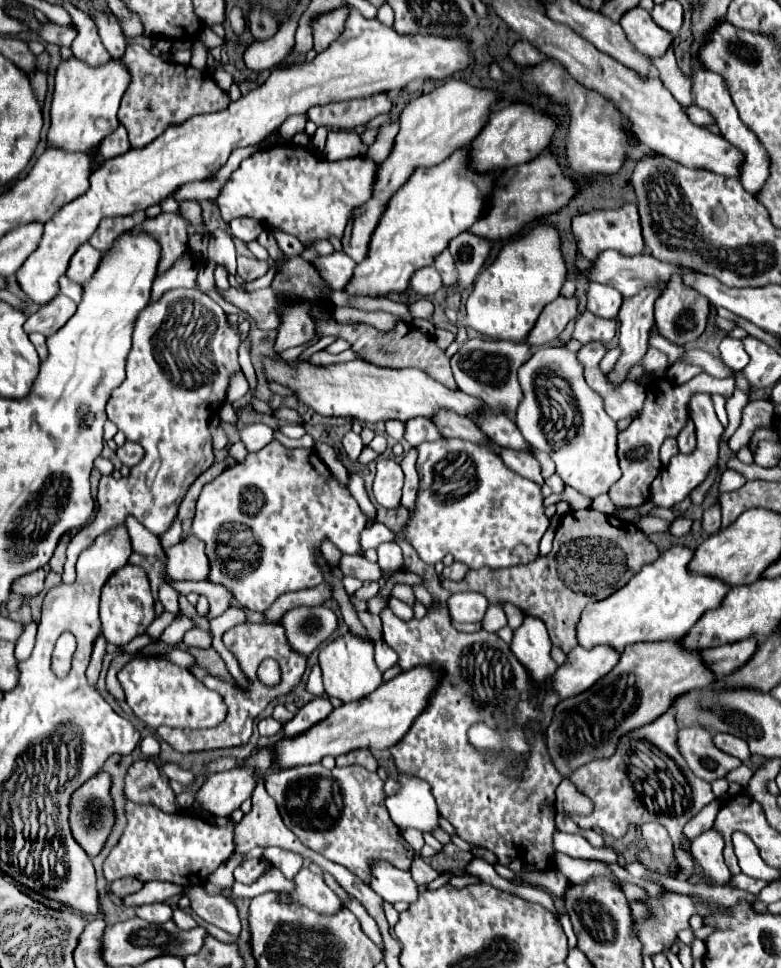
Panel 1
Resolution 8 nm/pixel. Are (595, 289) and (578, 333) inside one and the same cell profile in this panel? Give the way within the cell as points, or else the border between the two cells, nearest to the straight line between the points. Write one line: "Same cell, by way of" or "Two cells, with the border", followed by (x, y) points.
Two cells, with the border (587, 311), (590, 311), (591, 313), (593, 313), (593, 315), (597, 315), (597, 317), (604, 317), (607, 321), (617, 320)

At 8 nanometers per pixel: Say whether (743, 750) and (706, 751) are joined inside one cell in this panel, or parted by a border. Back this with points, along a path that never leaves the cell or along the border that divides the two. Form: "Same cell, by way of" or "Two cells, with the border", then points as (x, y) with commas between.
Two cells, with the border (712, 734), (715, 747), (718, 747), (723, 753), (727, 753), (727, 755), (736, 757), (743, 763)

